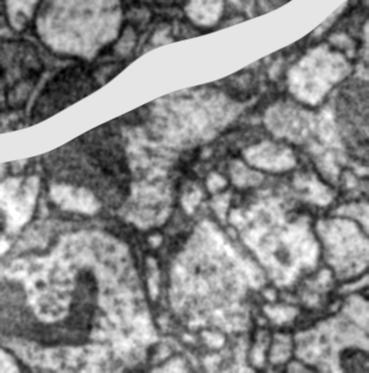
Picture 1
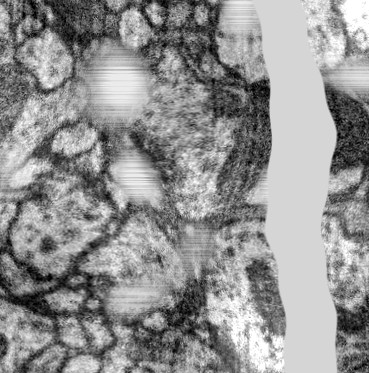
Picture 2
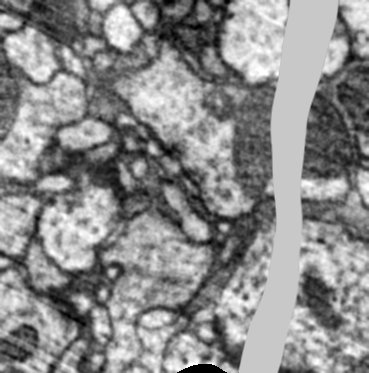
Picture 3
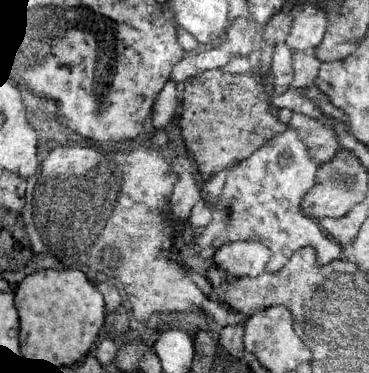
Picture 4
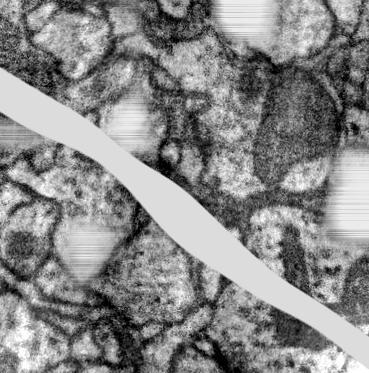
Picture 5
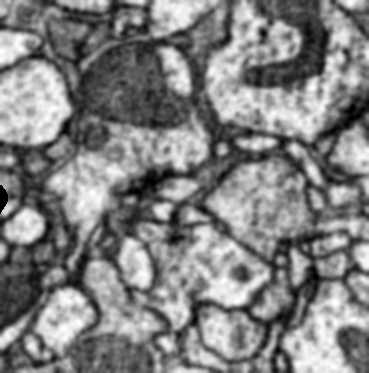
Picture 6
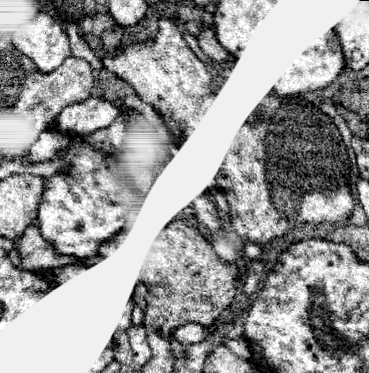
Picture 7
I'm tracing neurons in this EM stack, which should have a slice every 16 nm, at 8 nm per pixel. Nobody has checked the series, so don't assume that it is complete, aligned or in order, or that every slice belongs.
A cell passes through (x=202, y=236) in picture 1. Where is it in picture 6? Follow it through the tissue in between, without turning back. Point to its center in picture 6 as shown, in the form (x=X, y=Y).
(x=272, y=190)

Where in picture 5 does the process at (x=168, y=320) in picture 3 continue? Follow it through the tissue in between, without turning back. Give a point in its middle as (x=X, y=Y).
(x=148, y=332)

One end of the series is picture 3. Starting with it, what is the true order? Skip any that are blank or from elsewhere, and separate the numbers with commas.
3, 7, 2, 1, 6, 4, 5

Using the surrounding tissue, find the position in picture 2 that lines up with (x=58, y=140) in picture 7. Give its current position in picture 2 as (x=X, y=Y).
(x=45, y=164)

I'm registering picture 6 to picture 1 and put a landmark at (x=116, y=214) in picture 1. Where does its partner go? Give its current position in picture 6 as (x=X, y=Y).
(x=194, y=111)

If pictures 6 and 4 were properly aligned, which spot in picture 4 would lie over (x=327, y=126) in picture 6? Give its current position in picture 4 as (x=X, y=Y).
(x=169, y=33)

